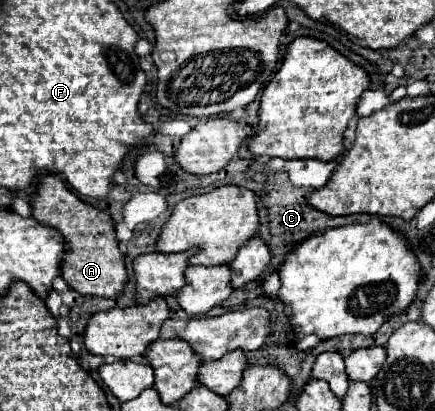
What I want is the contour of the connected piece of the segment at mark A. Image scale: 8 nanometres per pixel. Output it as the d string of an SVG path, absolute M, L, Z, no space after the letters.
M45 174L39 178L37 192L33 196L31 212L41 224L47 224L61 232L65 240L65 252L61 262L61 276L71 290L79 294L117 298L127 284L127 270L123 264L123 254L117 246L113 220L107 212L81 202L59 176Z

